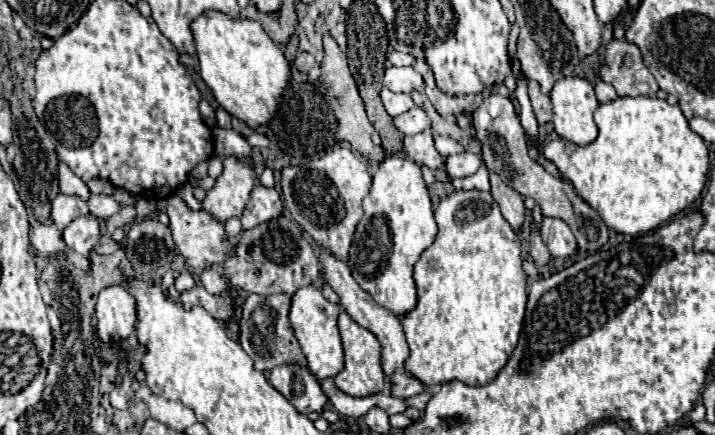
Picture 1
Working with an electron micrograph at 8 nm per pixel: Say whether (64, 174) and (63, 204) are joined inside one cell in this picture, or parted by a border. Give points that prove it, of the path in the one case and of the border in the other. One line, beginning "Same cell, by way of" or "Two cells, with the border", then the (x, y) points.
Two cells, with the border (59, 193), (63, 193), (66, 195), (75, 195), (76, 197), (80, 197), (80, 199), (83, 199), (85, 202), (87, 202)

